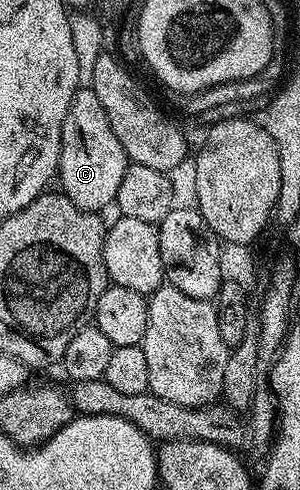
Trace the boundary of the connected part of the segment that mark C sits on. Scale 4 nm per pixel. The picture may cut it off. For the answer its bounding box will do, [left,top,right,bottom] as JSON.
[57,88,130,213]

